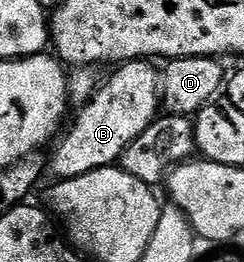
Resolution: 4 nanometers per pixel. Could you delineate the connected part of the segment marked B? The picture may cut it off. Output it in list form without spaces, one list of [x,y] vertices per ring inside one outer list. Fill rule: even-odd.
[[[146,60],[124,62],[110,79],[99,85],[94,97],[77,111],[78,119],[66,134],[66,139],[54,150],[48,170],[58,180],[84,176],[93,170],[115,165],[124,148],[144,132],[160,114],[160,74]]]

